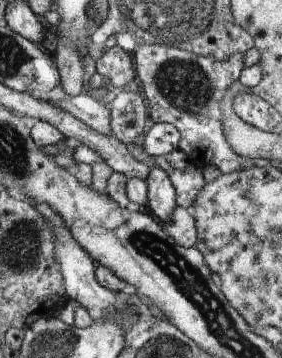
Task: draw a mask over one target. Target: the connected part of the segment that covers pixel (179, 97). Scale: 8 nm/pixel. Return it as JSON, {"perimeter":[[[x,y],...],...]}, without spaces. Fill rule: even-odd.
{"perimeter":[[[145,40],[144,45],[140,45],[133,52],[134,65],[137,75],[143,83],[145,96],[149,101],[150,124],[158,122],[166,122],[172,124],[178,130],[179,144],[177,149],[184,152],[190,163],[201,169],[205,165],[215,165],[222,174],[238,172],[244,168],[248,168],[254,164],[249,158],[243,158],[236,153],[222,134],[222,112],[220,111],[220,103],[224,97],[224,91],[238,80],[240,71],[246,66],[242,60],[243,54],[235,53],[228,60],[214,61],[210,56],[199,56],[178,49],[176,46],[152,44]]]}

